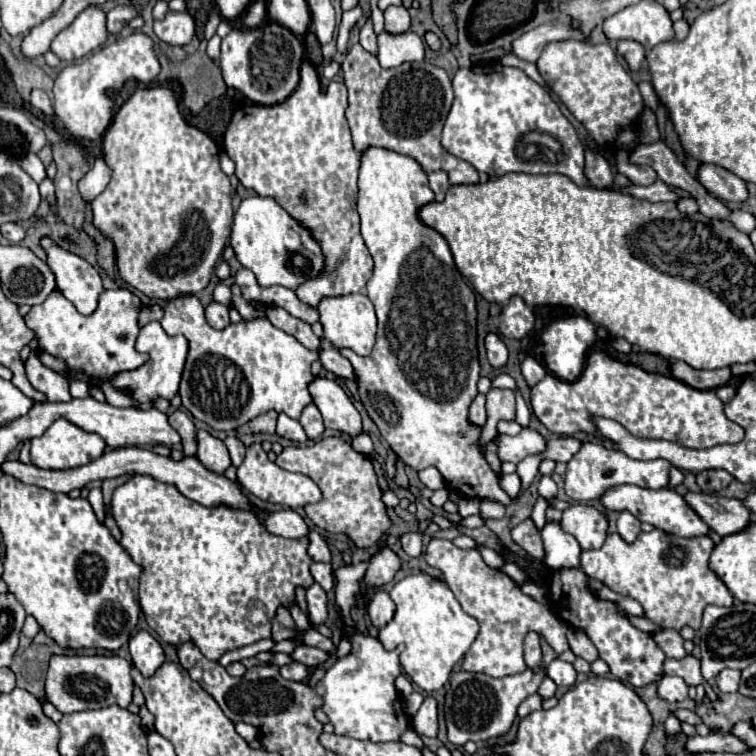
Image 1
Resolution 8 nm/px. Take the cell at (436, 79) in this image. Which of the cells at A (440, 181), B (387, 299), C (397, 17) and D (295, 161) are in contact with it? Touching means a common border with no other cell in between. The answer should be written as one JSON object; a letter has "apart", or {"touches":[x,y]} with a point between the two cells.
{"A":{"touches":[445,171]},"B":{"touches":[397,153]},"C":"apart","D":{"touches":[347,120]}}

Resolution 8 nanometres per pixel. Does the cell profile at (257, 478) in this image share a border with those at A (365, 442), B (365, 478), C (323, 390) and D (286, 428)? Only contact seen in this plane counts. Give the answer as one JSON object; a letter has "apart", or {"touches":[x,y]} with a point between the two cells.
{"A":"apart","B":{"touches":[305,475]},"C":"apart","D":"apart"}

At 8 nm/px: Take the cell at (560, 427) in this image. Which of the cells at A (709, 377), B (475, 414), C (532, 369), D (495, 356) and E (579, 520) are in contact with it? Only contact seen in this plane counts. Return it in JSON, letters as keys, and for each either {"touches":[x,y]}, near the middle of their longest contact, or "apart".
{"A":{"touches":[690,385]},"B":"apart","C":{"touches":[539,380]},"D":"apart","E":"apart"}

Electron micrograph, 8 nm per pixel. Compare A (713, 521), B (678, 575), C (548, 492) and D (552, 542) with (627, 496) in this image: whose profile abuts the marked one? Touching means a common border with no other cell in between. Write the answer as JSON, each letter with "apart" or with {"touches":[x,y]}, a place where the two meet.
{"A":{"touches":[695,511]},"B":{"touches":[678,535]},"C":"apart","D":"apart"}

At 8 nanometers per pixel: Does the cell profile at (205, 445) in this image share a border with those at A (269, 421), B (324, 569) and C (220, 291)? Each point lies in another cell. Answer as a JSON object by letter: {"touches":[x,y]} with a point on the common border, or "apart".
{"A":"apart","B":"apart","C":"apart"}

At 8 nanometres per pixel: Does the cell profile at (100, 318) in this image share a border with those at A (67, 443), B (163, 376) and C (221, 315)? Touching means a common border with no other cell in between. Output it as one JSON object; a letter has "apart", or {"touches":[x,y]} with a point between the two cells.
{"A":"apart","B":{"touches":[137,351]},"C":"apart"}

